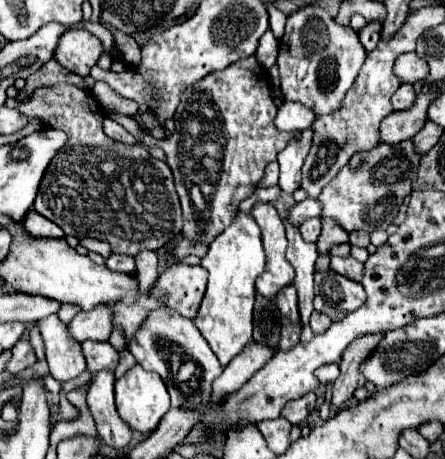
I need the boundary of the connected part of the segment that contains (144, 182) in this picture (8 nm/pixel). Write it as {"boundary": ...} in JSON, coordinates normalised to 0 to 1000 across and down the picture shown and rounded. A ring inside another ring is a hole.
{"boundary":[[[169,185],[92,190],[70,207],[65,220],[47,224],[38,237],[56,246],[65,259],[97,264],[101,277],[146,285],[155,298],[146,325],[137,325],[128,342],[115,351],[79,434],[79,460],[128,486],[146,503],[146,512],[164,512],[173,521],[187,516],[227,521],[249,534],[254,551],[308,556],[321,542],[353,547],[380,521],[407,508],[411,495],[407,447],[380,359],[348,342],[335,342],[335,329],[321,316],[299,316],[299,320],[272,316],[236,298],[227,281],[231,242],[218,229],[218,216],[200,198],[173,194]]]}

